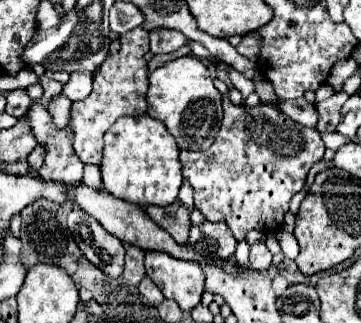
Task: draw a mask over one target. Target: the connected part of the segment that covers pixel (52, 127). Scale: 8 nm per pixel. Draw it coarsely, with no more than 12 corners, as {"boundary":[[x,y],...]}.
{"boundary":[[44,102],[24,118],[46,148],[42,180],[78,184],[84,164],[72,132],[54,124]]}

